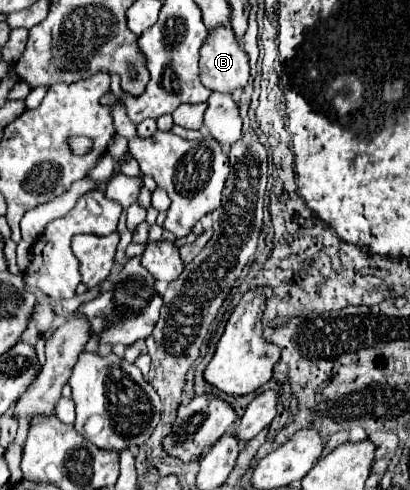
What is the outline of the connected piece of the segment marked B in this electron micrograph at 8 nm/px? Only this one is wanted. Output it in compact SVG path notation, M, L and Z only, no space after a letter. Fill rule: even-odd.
M231 25L211 29L201 49L201 81L221 93L243 89L249 81L249 55L237 41Z

